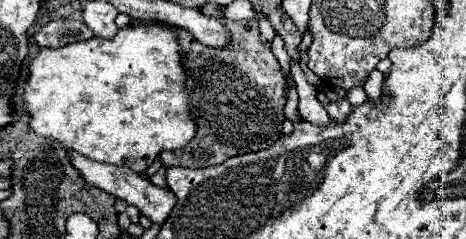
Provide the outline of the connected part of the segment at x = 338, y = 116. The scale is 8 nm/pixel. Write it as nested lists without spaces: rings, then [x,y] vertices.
[[[338,100],[338,102],[330,102],[328,106],[326,106],[326,110],[328,110],[328,116],[334,120],[334,122],[346,122],[348,120],[348,116],[350,116],[350,112],[352,112],[352,106],[350,106],[350,102],[348,100]]]

